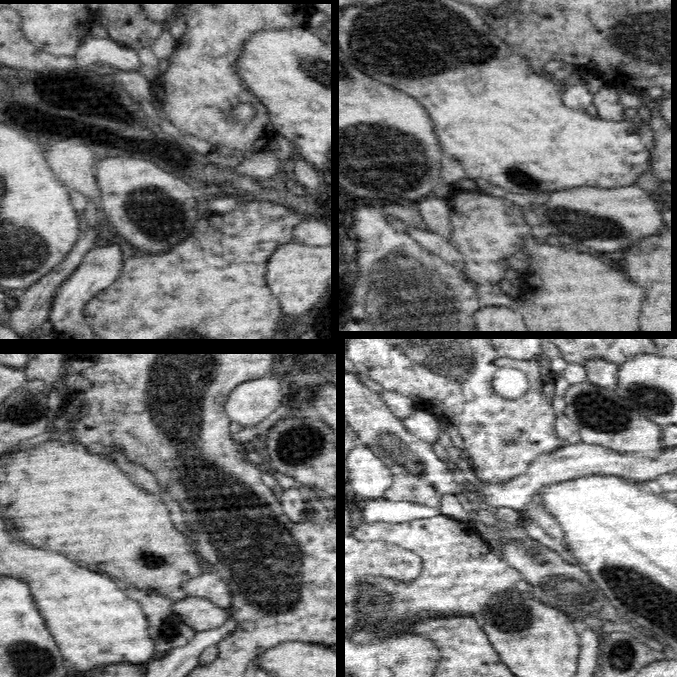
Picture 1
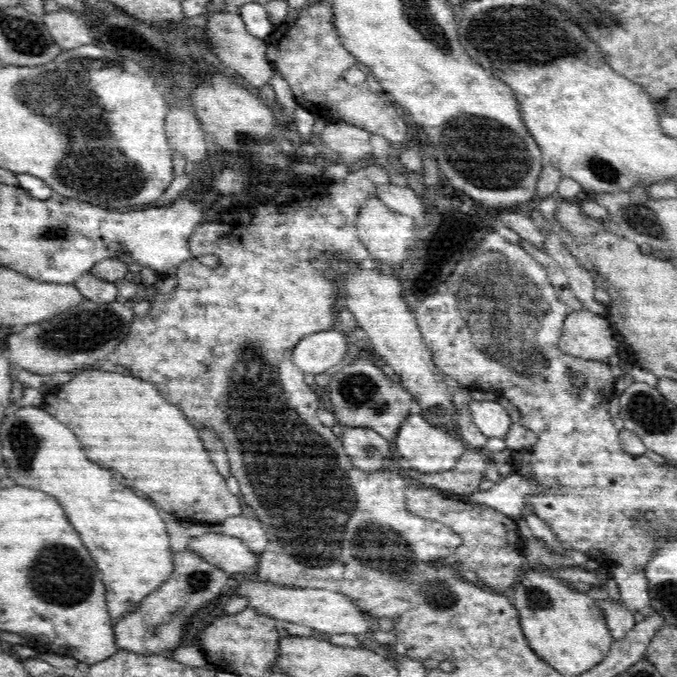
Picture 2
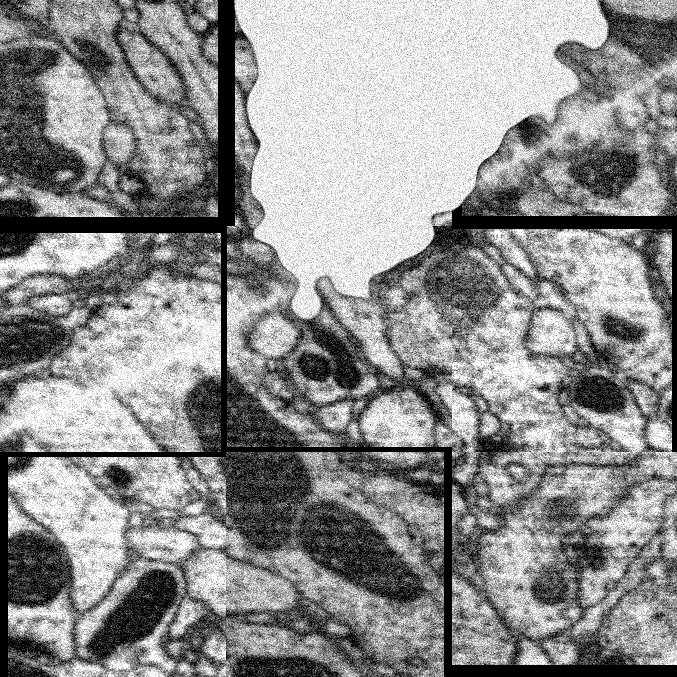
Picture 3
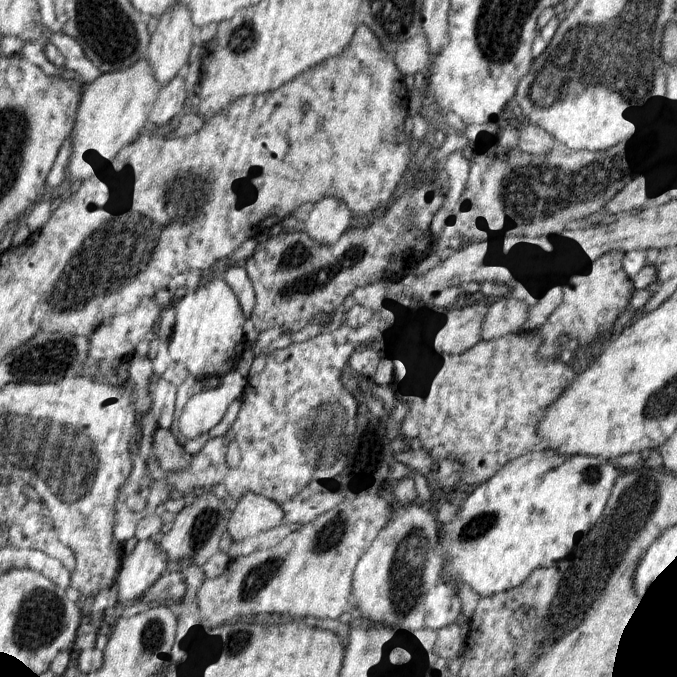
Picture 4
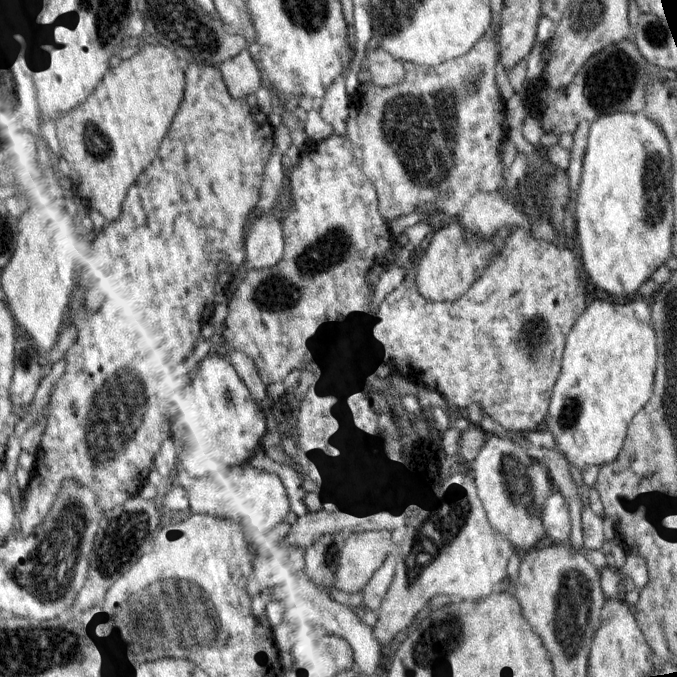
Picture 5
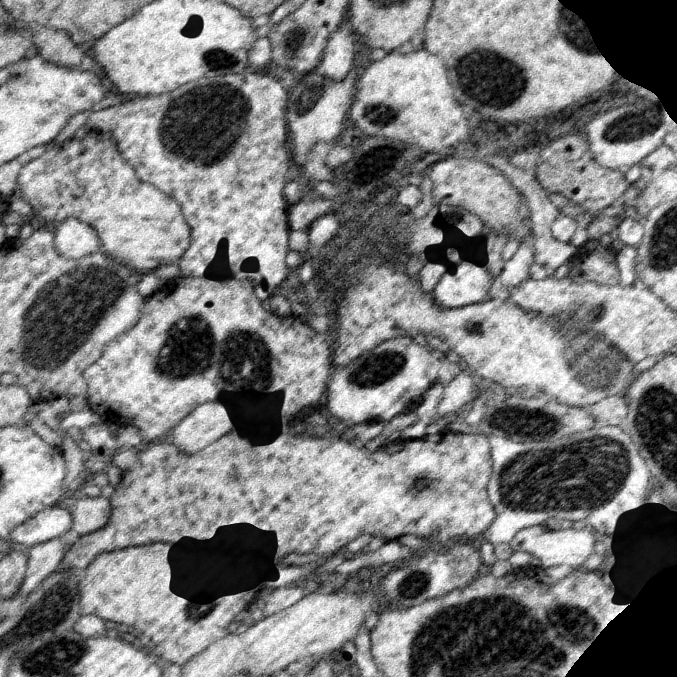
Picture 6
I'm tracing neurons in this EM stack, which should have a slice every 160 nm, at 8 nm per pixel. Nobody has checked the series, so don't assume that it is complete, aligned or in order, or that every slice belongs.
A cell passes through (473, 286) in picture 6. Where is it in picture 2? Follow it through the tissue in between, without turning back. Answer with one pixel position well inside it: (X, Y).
(491, 419)

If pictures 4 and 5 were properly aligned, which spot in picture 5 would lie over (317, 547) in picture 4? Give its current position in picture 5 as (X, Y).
(434, 542)

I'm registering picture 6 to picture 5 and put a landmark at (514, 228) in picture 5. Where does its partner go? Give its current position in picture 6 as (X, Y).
(103, 194)

